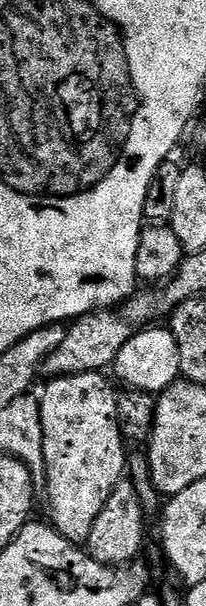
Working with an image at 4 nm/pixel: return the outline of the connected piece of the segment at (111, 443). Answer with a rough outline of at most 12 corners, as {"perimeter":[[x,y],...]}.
{"perimeter":[[102,372],[40,392],[52,527],[81,545],[123,483]]}

